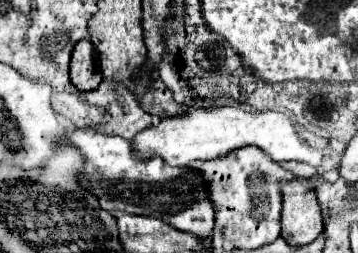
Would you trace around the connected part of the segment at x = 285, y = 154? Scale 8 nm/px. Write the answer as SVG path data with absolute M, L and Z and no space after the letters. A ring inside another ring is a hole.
M218 107L218 109L190 109L190 113L182 117L166 117L162 119L156 127L148 127L142 133L138 133L132 139L134 151L140 157L162 157L168 161L168 165L188 165L192 161L210 161L210 159L220 159L234 149L240 149L244 145L254 145L262 149L272 161L302 161L318 169L318 175L324 177L326 181L334 183L340 177L340 161L342 153L332 149L330 145L318 149L308 143L304 143L296 129L294 123L286 113L278 111L264 111L264 113L250 113L240 107Z

